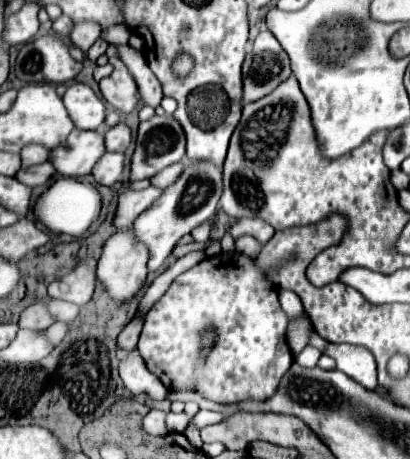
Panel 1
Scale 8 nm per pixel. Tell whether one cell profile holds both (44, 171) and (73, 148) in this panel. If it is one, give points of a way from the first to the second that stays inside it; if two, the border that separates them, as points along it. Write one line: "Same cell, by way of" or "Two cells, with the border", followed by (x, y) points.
Two cells, with the border (48, 161), (52, 164), (52, 167), (54, 167), (54, 169), (57, 171), (57, 175)

